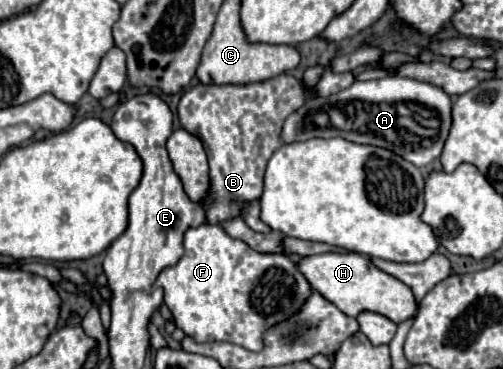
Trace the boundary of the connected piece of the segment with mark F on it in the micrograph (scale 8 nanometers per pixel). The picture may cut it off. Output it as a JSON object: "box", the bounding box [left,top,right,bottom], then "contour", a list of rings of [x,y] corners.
{"box":[157,225,311,351],"contour":[[[201,225],[201,227],[195,227],[195,229],[189,229],[185,233],[185,253],[183,257],[179,259],[179,263],[175,267],[167,267],[159,273],[157,277],[157,285],[161,285],[165,289],[165,305],[171,309],[173,313],[173,321],[179,329],[185,331],[187,337],[193,337],[197,343],[207,343],[207,341],[227,341],[227,343],[235,343],[235,345],[241,345],[249,351],[261,351],[263,349],[263,333],[269,329],[269,327],[275,327],[277,323],[281,321],[287,321],[289,317],[293,317],[305,303],[305,299],[309,299],[311,295],[311,285],[309,281],[303,277],[303,273],[297,269],[297,265],[283,253],[259,253],[259,251],[253,251],[247,243],[243,243],[241,239],[233,239],[229,235],[225,235],[225,231],[221,231],[219,225]]]}

